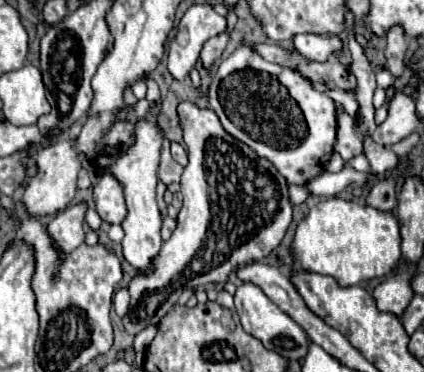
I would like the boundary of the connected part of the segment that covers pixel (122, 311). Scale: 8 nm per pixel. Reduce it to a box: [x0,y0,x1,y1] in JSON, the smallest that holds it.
[113,288,130,318]

